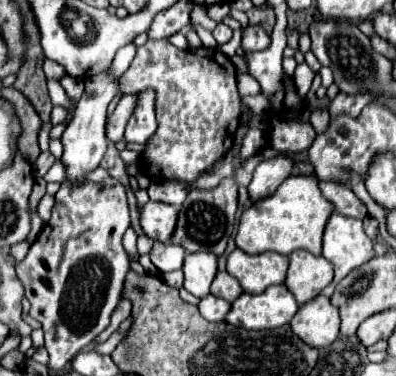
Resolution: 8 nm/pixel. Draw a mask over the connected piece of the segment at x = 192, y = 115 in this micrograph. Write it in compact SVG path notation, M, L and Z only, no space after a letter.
M147 40L137 48L135 60L119 78L119 84L121 94L137 94L145 88L155 90L157 132L147 140L141 154L141 168L151 180L183 182L191 192L197 178L233 148L241 104L235 66L221 50L179 50L169 40Z

